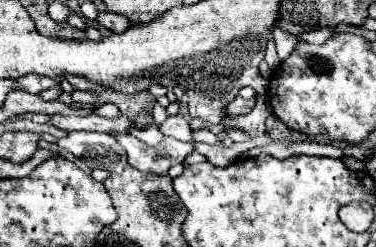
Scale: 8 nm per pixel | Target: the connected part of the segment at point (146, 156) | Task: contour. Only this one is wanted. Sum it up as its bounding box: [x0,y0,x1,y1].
[114,135,194,175]

